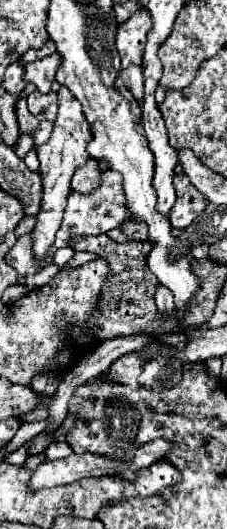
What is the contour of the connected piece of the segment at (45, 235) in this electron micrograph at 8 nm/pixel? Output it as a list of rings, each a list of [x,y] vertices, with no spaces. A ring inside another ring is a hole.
[[[61,86],[58,91],[59,112],[55,120],[55,128],[51,134],[51,140],[43,146],[37,146],[39,154],[39,172],[43,176],[43,198],[41,198],[41,210],[37,214],[37,226],[33,228],[33,254],[37,260],[43,260],[47,256],[47,250],[51,248],[55,234],[63,220],[63,210],[67,204],[67,196],[71,192],[69,184],[75,174],[75,170],[87,162],[87,144],[91,142],[91,124],[87,124],[87,118],[83,116],[83,106],[75,98],[75,94]]]

